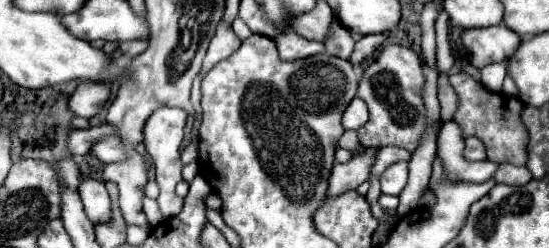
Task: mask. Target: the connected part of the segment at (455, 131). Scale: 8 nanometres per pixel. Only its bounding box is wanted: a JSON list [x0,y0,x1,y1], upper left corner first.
[437,122,499,182]

